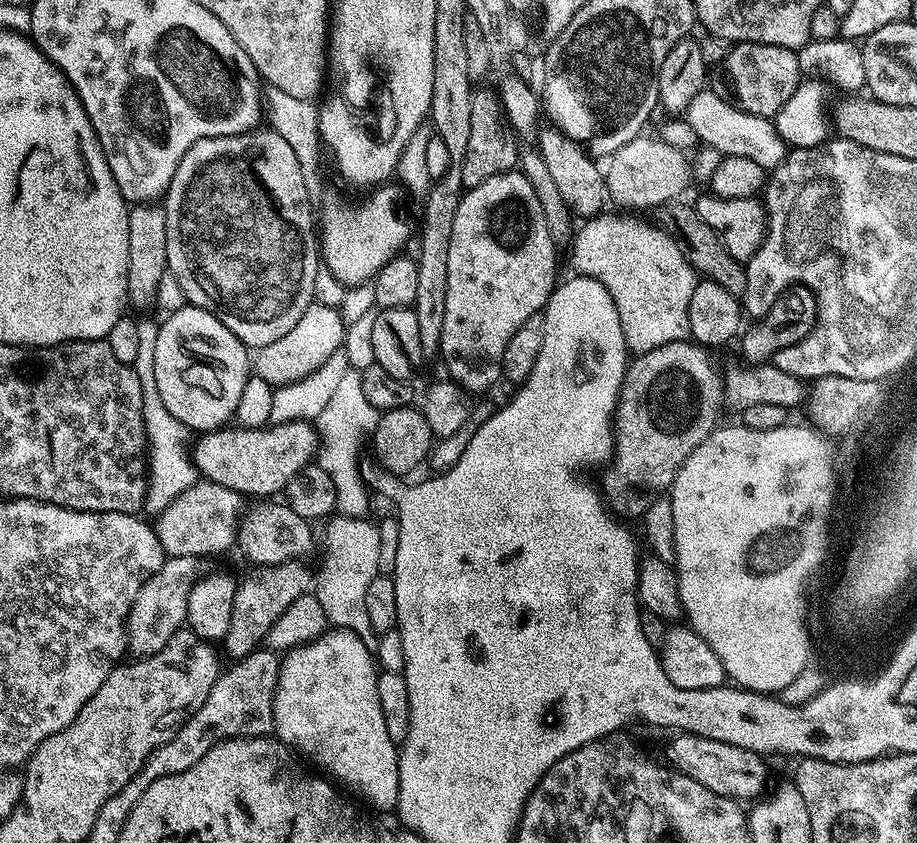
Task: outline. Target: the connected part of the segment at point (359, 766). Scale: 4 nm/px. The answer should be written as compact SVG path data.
M333 627L318 639L289 651L280 661L272 727L275 739L288 745L301 757L309 756L318 767L325 768L320 770L353 797L361 796L378 811L388 812L396 808L400 793L400 754L386 730L386 721L382 719L378 686L368 688L368 664L374 656L360 656L362 645L361 638L354 633Z

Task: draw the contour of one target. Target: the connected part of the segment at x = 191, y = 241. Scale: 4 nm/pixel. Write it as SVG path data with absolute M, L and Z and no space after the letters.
M256 126L251 130L244 132L238 132L233 136L207 136L201 140L195 140L190 146L190 150L186 150L186 154L182 158L182 162L178 162L178 170L174 170L174 178L170 182L168 191L164 193L162 197L162 207L166 214L166 258L168 259L168 271L172 272L175 278L178 280L182 290L185 292L185 298L187 303L193 308L201 308L206 310L210 314L214 314L224 323L228 329L236 335L242 343L249 349L255 350L266 346L270 342L274 342L277 338L282 338L282 334L288 333L294 326L294 322L298 322L298 318L302 318L302 314L308 309L309 304L313 303L314 297L312 296L316 292L316 275L319 274L320 268L322 272L322 248L318 243L318 232L316 236L316 224L312 221L312 210L314 210L314 204L308 200L305 179L302 178L301 167L298 164L297 155L294 154L293 147L286 142L282 135L275 132L271 126Z

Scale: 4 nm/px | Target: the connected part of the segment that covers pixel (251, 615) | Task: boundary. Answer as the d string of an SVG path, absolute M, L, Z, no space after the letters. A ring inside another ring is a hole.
M291 560L281 564L265 564L252 570L252 573L236 585L234 594L234 610L230 614L230 630L226 630L222 647L223 655L235 662L246 658L257 651L265 643L270 628L282 617L286 608L301 596L310 592L314 584L314 576L308 573L307 563Z

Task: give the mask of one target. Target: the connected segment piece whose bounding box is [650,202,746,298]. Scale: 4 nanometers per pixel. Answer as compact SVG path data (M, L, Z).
M684 203L659 204L657 208L651 209L650 216L653 216L651 219L655 226L672 238L688 265L703 279L718 282L722 290L730 290L730 294L743 297L746 290L745 265L732 257L730 250L726 250L726 246L720 241L718 233L710 230L710 226L706 226L706 222L698 218L695 207L691 203Z

